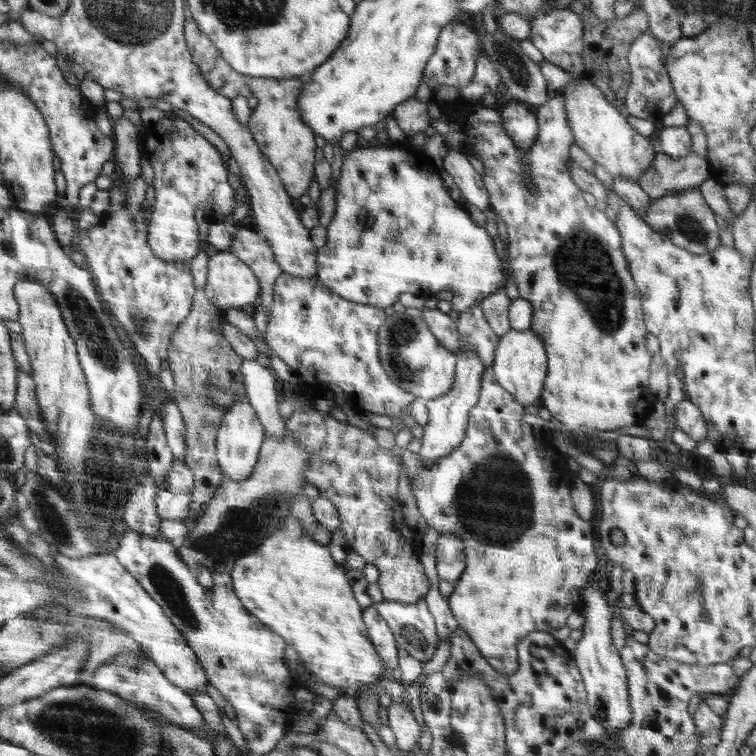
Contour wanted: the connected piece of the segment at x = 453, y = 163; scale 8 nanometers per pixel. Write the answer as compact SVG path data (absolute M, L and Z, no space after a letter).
M449 148L444 154L443 169L454 179L460 189L463 204L471 210L479 211L491 208L489 194L483 183L483 177L472 167L465 151Z

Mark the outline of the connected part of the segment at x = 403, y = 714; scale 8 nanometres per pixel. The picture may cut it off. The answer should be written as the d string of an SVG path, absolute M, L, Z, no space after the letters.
M392 702L387 711L388 726L395 734L398 748L411 752L414 747L419 746L420 724L404 704Z

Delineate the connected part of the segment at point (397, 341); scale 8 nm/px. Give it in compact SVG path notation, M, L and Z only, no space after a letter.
M395 312L392 316L387 316L384 325L378 331L377 340L382 368L402 390L427 402L446 394L452 388L457 354L441 346L421 317L412 318L404 312Z

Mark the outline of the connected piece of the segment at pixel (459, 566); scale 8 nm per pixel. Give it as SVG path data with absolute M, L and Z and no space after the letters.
M441 534L436 548L439 578L456 583L466 569L466 550L462 540L458 536Z

